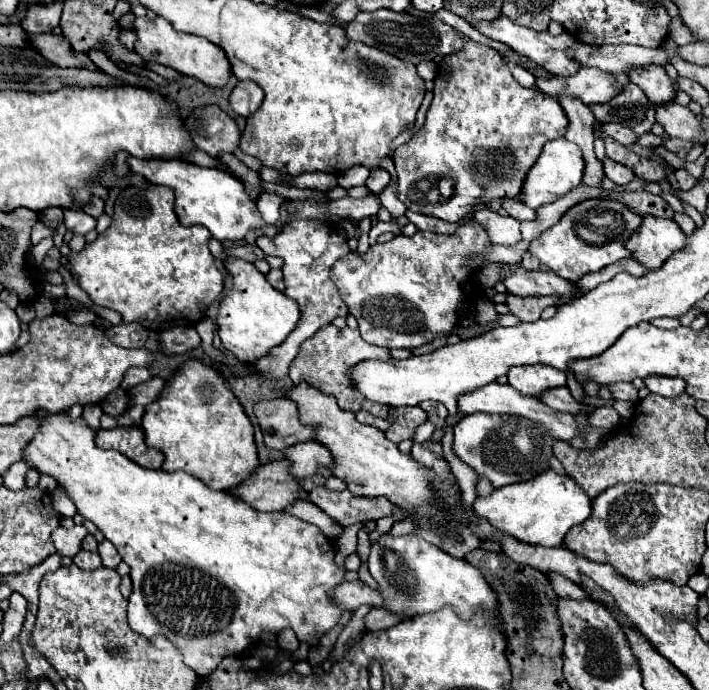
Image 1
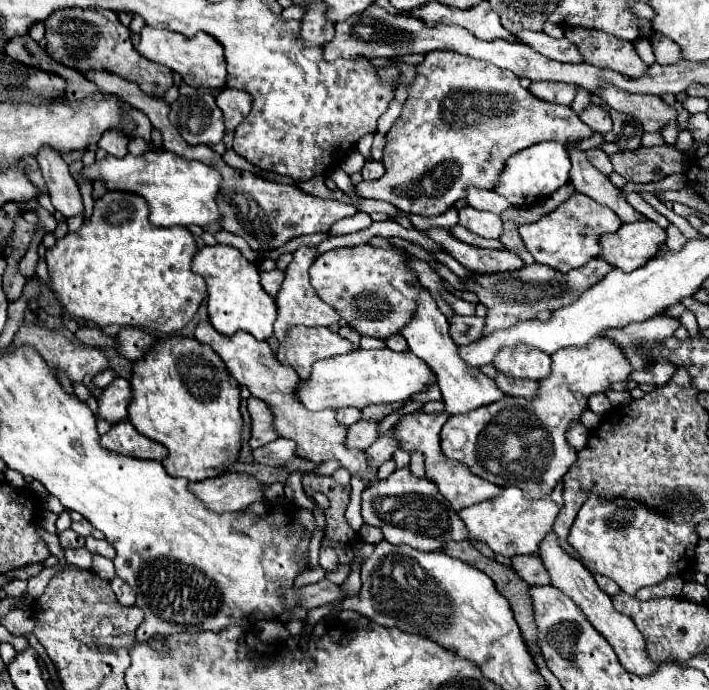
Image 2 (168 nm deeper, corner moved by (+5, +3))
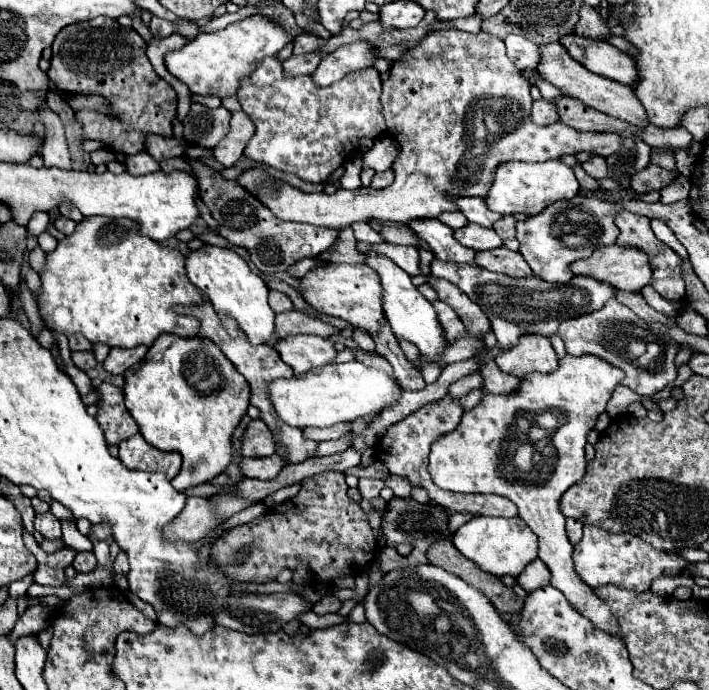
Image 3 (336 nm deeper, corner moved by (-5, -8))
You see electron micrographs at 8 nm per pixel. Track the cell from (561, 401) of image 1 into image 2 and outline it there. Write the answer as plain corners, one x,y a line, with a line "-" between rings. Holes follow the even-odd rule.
498,372
494,376
494,380
496,380
496,386
504,394
510,394
510,396
532,398
532,396
536,396
536,390
538,390
538,382
536,380
516,380
512,376
504,376
502,372

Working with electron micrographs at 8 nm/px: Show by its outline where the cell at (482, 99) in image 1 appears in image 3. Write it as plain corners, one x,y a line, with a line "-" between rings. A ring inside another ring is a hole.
444,29
444,31
436,31
436,33
430,33
426,39
422,39
422,43
418,43
418,47
414,47
412,51
408,51
400,61
396,61
390,69
390,77
382,83
382,113
386,117
386,127
388,127
388,135
400,145
400,153
392,165
392,171
396,175
394,183
386,189
372,189
372,187
360,187
360,189
354,189
354,191
346,191
346,189
338,189
334,195
326,195
326,193
302,193
294,187
290,187
288,183
280,183
278,179
274,179
272,175
268,175
266,171
262,169
248,169
244,171
236,181
240,185
244,185
250,193
254,193
256,199
260,199
262,203
266,203
266,207
270,207
274,211
274,215
282,217
282,219
292,219
292,221
302,221
302,223
314,223
314,225
320,225
320,227
348,227
356,221
370,221
370,219
380,219
380,221
394,221
394,223
404,223
408,225
410,221
414,219
436,219
442,211
458,211
454,199
456,197
486,197
488,195
488,189
492,185
492,177
494,177
494,171
500,163
506,163
506,161
548,161
548,159
556,159
556,157
562,157
562,155
576,155
576,153
582,153
582,151
588,151
588,153
594,153
594,155
602,155
602,157
608,157
612,153
616,153
620,149
620,143
622,143
622,137
620,135
614,135
614,133
582,133
582,131
576,131
572,127
568,127
566,123
554,123
554,125
546,125
546,127
540,127
536,125
532,119
530,119
530,107
532,107
532,97
530,97
530,85
520,77
520,71
514,67
514,63
508,59
506,55
506,47
504,47
504,41
490,35
490,33
466,33
466,31
456,31
456,29

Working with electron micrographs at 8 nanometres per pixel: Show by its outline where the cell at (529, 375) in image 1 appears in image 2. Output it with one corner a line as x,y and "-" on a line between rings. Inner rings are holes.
516,344
516,348
502,348
496,354
494,368
510,374
514,378
540,380
550,374
550,356
538,348
528,348
528,344

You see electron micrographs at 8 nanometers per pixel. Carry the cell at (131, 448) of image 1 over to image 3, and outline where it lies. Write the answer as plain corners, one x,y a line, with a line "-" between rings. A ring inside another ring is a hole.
138,433
130,439
124,439
120,445
120,461
128,469
140,469
140,471
160,471
168,479
174,479
180,471
182,457
178,453
166,453
160,449
154,449
150,443
144,441
144,437

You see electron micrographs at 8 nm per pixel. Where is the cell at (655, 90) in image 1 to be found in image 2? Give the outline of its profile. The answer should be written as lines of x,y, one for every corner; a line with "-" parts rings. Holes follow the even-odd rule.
566,28
566,38
576,44
586,64
608,68
630,78
638,78
646,72
646,64
636,54
632,42
624,42
616,36
596,32
590,28

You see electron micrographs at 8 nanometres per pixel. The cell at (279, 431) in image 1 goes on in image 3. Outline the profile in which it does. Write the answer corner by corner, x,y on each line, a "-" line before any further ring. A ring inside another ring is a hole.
252,419
246,435
242,437
242,455
244,457
268,457
276,453
276,443
262,419

